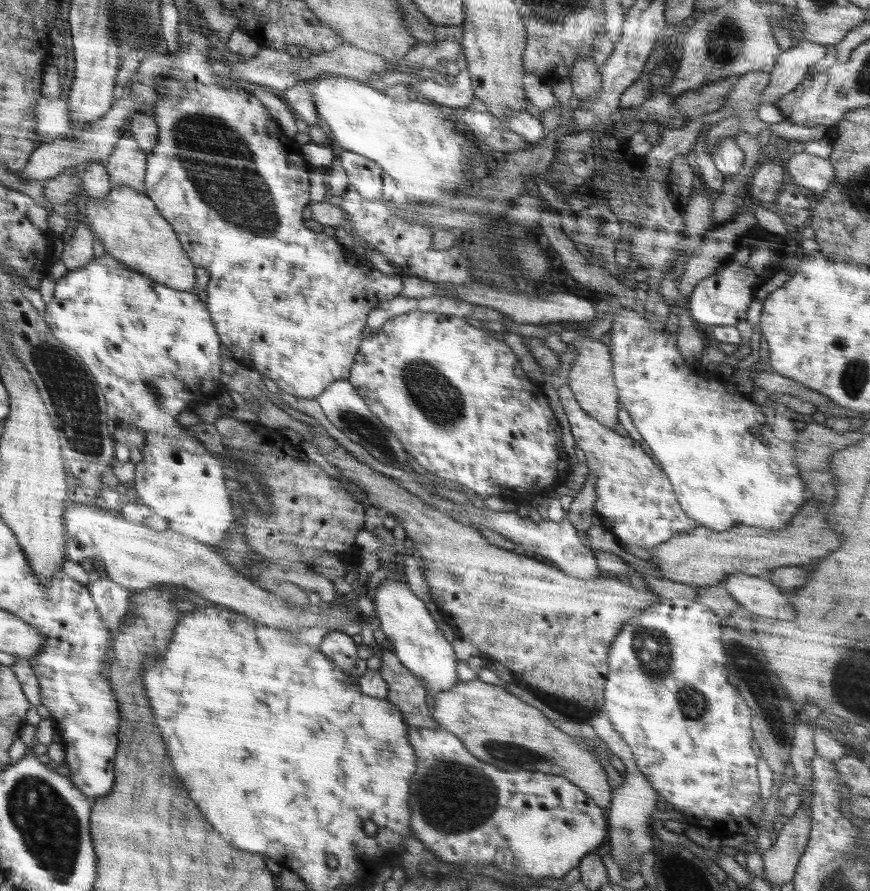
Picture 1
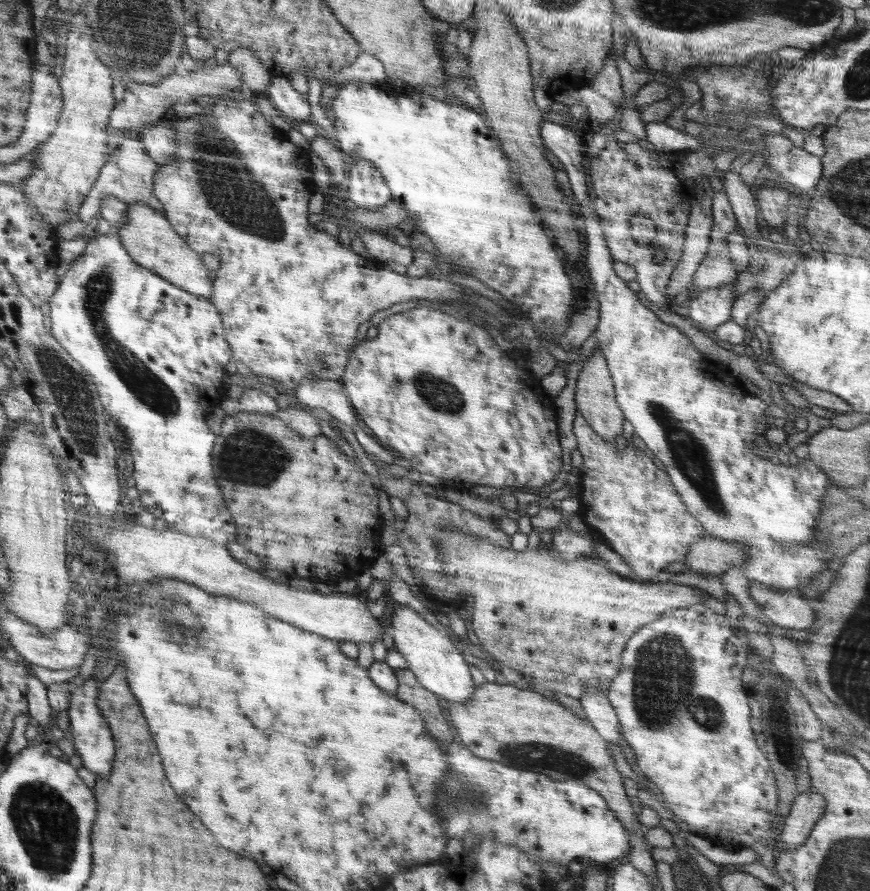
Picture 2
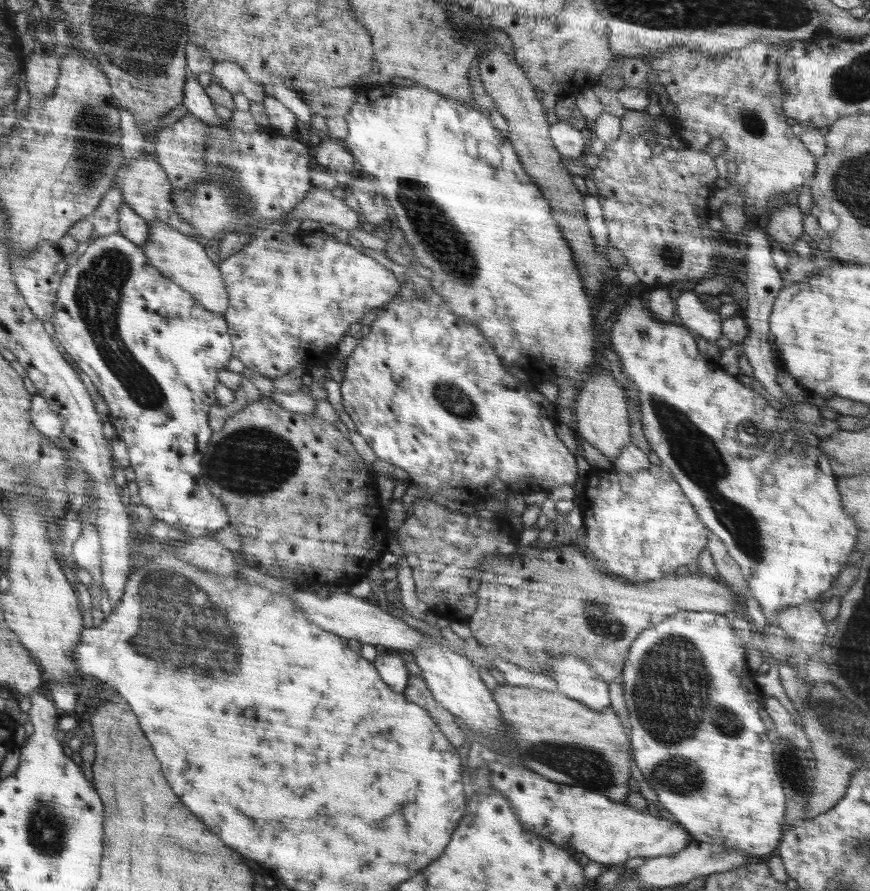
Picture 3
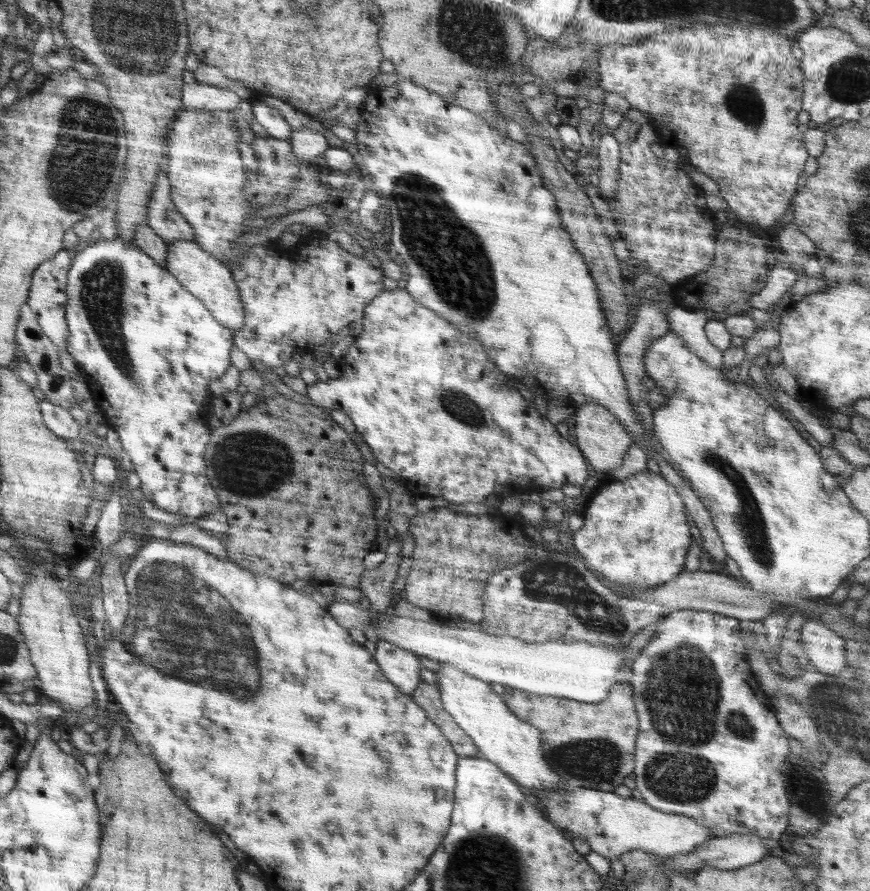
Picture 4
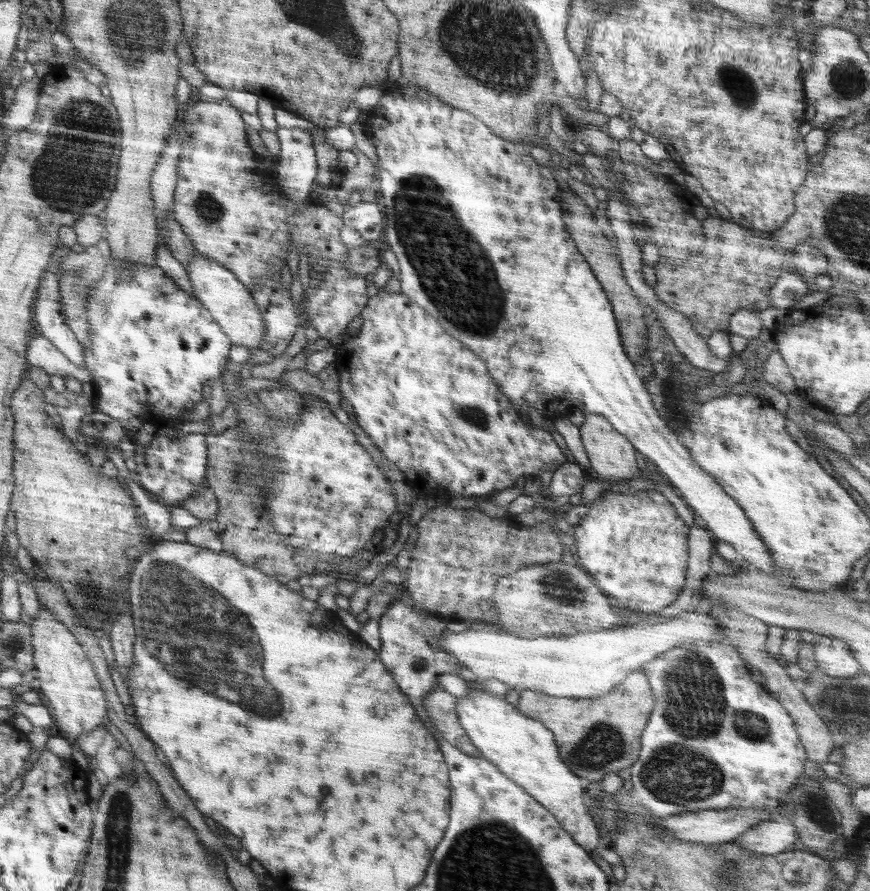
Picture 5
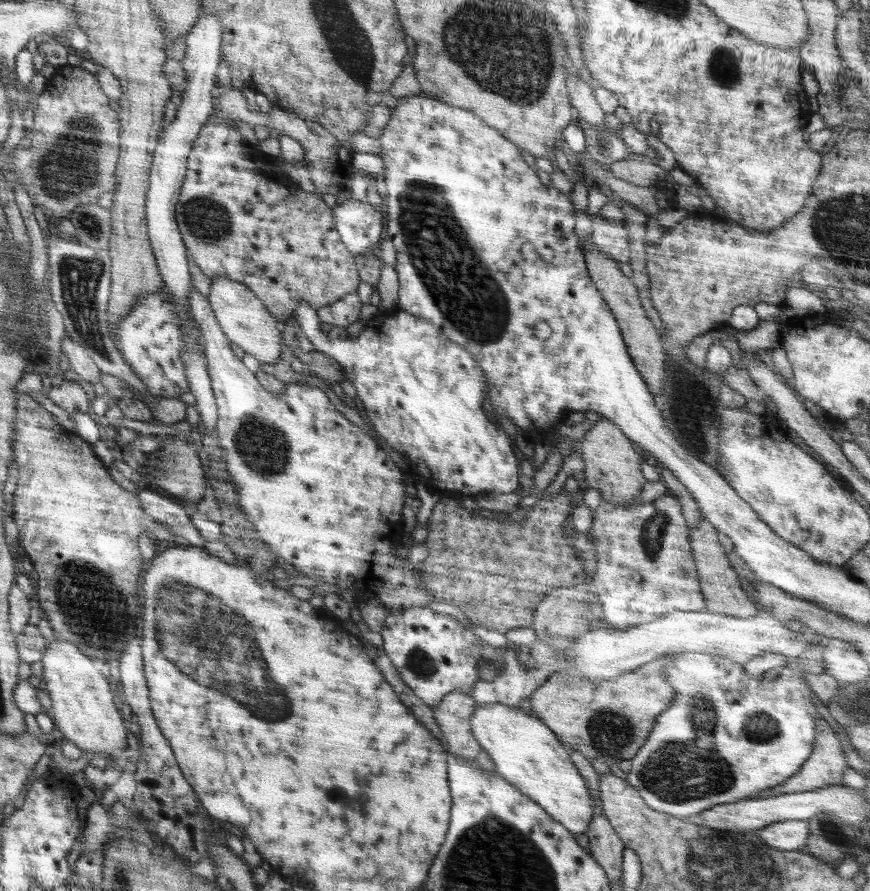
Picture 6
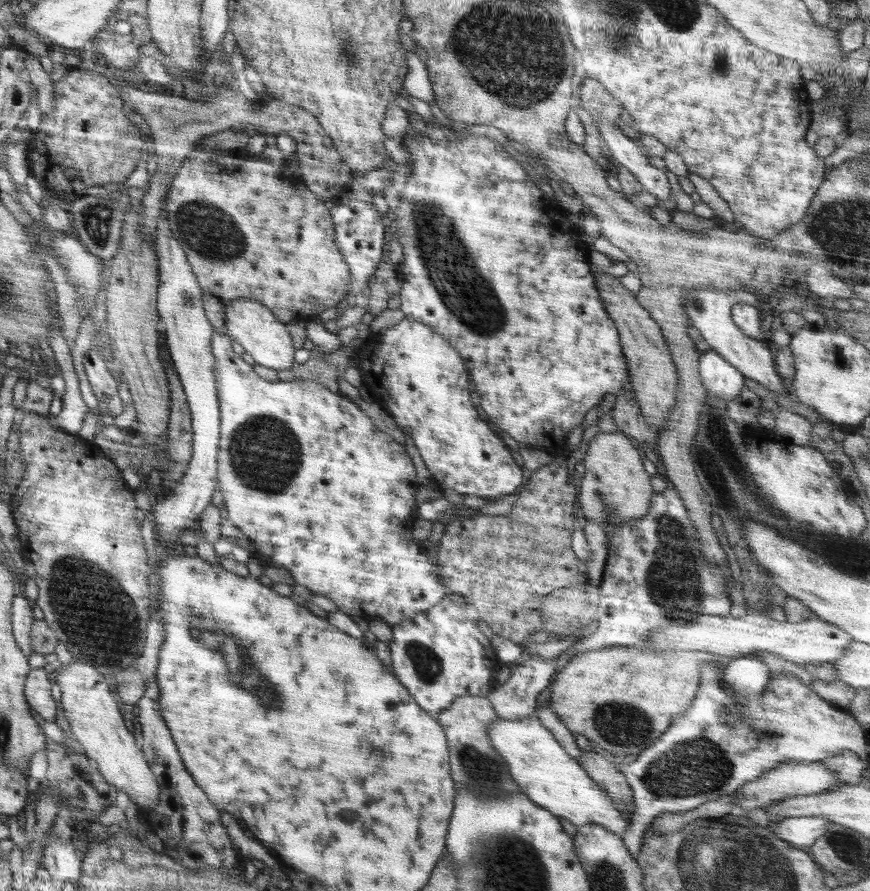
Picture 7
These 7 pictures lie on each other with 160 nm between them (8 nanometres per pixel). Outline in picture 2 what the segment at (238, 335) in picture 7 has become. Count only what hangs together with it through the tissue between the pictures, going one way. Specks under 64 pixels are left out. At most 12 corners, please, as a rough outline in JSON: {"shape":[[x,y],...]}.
{"shape":[[130,203],[120,236],[132,259],[213,298],[202,266],[165,216]]}

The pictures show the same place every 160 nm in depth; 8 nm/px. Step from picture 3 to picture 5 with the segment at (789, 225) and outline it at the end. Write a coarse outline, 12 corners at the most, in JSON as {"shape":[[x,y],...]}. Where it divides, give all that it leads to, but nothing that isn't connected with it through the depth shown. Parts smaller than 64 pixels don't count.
{"shape":[[808,243],[793,248],[797,273],[810,278],[830,274],[819,248]]}

